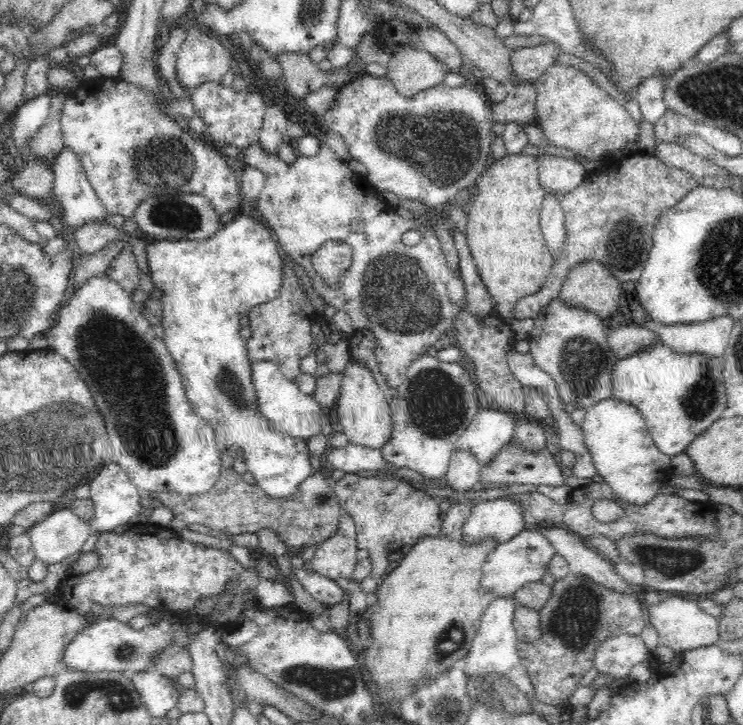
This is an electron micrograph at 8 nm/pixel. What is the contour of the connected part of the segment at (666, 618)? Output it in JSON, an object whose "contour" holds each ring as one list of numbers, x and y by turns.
{"contour":[[671,596,656,604,644,602,644,606,648,614,647,622,657,631,659,644,669,646,675,654,720,642,719,620,701,610,696,601]]}

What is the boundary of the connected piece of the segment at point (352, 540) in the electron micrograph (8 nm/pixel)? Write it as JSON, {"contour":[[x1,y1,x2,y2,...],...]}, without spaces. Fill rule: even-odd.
{"contour":[[343,512,336,534,317,545,310,570,330,580,350,579,358,562,358,549,355,522,347,512]]}

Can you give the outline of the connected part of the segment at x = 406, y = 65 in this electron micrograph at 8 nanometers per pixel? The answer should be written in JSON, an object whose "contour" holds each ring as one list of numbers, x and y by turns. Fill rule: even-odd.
{"contour":[[400,48,394,55,390,54,387,65,387,77,406,97,434,88,436,84,445,84,446,73,446,65,422,48]]}

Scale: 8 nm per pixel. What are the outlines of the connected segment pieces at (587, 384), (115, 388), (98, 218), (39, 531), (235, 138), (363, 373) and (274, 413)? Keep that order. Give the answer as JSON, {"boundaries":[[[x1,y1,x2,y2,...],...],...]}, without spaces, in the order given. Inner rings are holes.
{"boundaries":[[[556,297,535,319,534,331,530,332,527,338,530,343,529,353,534,357,534,363,554,379,560,399,565,403,576,403,578,407,584,407,586,410,598,401,613,396,611,374,617,358,608,346,608,329,602,323,598,316,586,311,584,307,566,306]],[[105,274,92,276,71,292,54,327,42,334,49,349,73,364,89,385,94,402,102,410,106,423,112,462,126,471,139,491,178,493,196,496,208,492,222,472,222,458,210,425,190,410,182,379,166,344,156,336,151,324,139,312,132,296]],[[65,147,61,150,56,160,53,162,54,185,53,196,57,201,58,207,63,212,64,224,78,230,84,224,102,224,111,222,112,215,106,211,104,204,99,200,94,188,88,181,84,167,80,163,78,155,72,149]],[[63,508,53,511,48,517,44,518,42,522,30,526,30,528,22,528,15,523,5,528,5,536,7,536,7,538,15,537,22,533,26,533,30,537,36,559,50,566,52,564,58,564,58,562,62,562,64,558,68,558,70,554,80,551,90,535,90,525,80,517,77,517,72,509]],[[206,83,192,91,191,101,195,115,206,124,204,135,212,138,217,146,225,146,235,152,259,140,266,106,258,90,249,87,245,91,234,91,220,83]],[[352,358,343,370,340,394,333,409,336,427,346,434,350,443,380,450,390,440,393,420,388,401,372,371]],[[258,360,251,364,251,375,257,393,258,410,271,424,274,424,274,427,289,433,290,436,298,436,306,441,321,432,321,406,313,396,304,394,294,380,288,380,276,363]]]}

